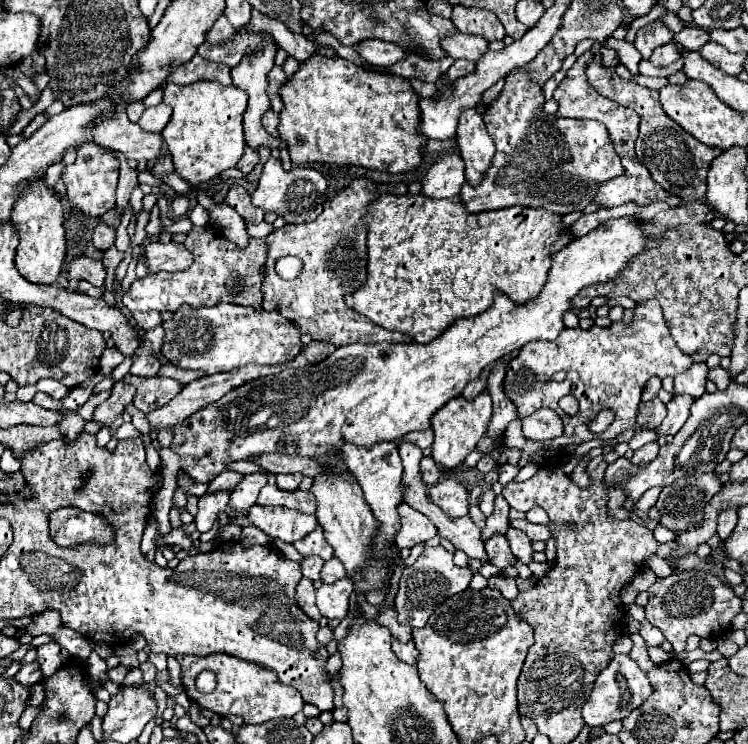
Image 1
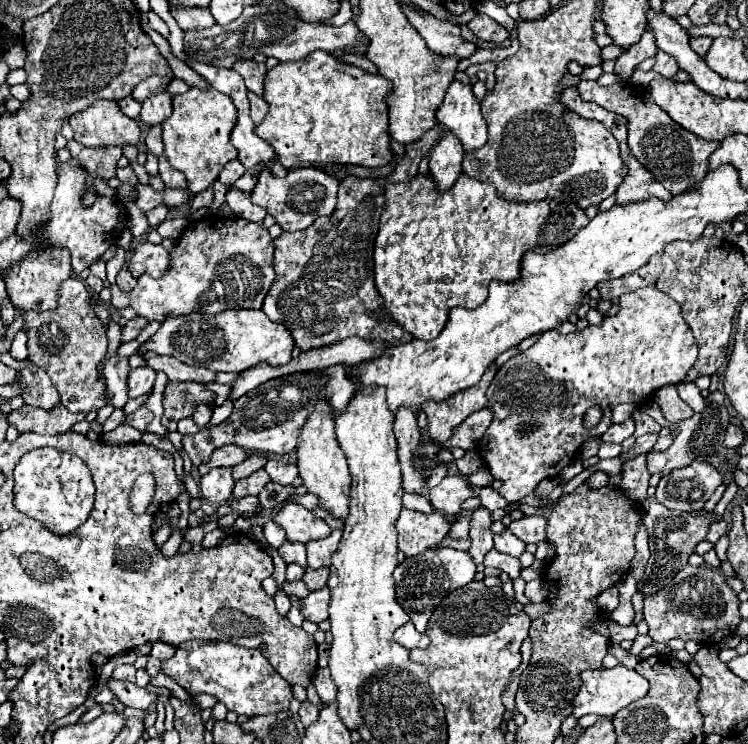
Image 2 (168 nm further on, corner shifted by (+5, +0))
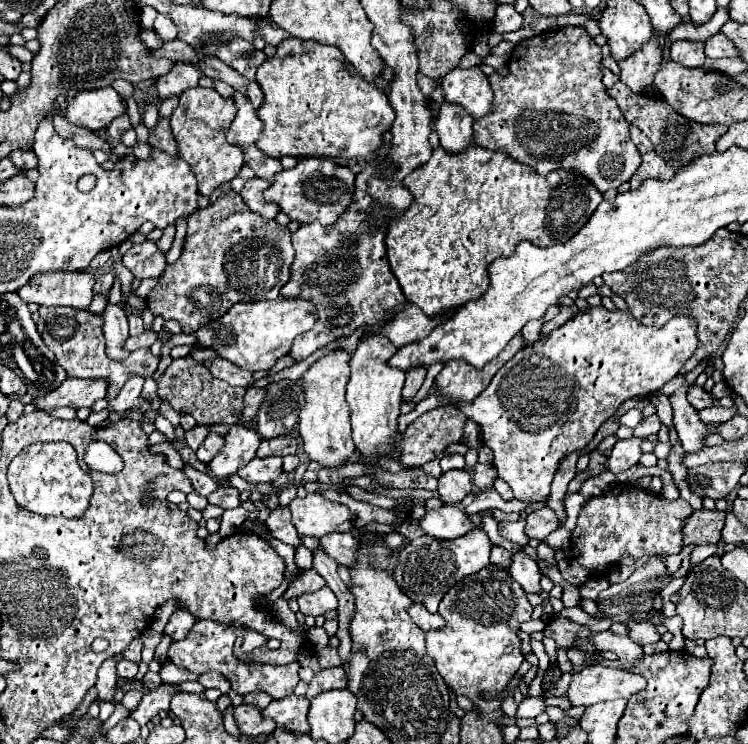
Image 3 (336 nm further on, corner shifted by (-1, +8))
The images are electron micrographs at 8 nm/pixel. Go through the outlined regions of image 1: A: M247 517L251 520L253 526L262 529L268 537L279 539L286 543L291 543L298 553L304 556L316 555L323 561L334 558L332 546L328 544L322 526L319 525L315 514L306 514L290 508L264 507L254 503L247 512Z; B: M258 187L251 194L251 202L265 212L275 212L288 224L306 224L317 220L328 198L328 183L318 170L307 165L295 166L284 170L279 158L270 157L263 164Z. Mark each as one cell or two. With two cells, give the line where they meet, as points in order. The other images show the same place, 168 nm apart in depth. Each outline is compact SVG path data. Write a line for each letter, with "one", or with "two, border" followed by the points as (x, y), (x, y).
A: two, border (318, 526), (301, 539), (291, 543)
B: one

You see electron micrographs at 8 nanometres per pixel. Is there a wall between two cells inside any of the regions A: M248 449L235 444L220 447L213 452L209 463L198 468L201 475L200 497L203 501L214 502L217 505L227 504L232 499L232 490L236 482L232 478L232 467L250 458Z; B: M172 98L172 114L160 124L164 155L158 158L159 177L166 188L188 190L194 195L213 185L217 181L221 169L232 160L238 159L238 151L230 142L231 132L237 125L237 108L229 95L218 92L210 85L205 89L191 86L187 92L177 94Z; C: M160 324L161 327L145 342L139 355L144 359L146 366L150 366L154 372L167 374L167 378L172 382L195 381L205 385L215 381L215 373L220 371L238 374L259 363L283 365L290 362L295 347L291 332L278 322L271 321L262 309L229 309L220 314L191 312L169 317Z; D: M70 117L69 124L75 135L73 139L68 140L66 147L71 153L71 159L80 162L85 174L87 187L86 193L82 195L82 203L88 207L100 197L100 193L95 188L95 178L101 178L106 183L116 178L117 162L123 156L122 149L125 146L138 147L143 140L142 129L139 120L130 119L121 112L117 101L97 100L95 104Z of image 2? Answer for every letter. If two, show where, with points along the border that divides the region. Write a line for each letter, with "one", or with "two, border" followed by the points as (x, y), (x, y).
A: two, border (231, 468), (223, 466), (213, 467), (201, 476)
B: two, border (164, 155), (166, 161), (184, 176), (188, 189)
C: two, border (143, 350), (147, 349), (159, 354), (171, 355), (190, 365), (209, 368), (214, 373)
D: two, border (72, 139), (89, 147), (118, 146), (121, 149)

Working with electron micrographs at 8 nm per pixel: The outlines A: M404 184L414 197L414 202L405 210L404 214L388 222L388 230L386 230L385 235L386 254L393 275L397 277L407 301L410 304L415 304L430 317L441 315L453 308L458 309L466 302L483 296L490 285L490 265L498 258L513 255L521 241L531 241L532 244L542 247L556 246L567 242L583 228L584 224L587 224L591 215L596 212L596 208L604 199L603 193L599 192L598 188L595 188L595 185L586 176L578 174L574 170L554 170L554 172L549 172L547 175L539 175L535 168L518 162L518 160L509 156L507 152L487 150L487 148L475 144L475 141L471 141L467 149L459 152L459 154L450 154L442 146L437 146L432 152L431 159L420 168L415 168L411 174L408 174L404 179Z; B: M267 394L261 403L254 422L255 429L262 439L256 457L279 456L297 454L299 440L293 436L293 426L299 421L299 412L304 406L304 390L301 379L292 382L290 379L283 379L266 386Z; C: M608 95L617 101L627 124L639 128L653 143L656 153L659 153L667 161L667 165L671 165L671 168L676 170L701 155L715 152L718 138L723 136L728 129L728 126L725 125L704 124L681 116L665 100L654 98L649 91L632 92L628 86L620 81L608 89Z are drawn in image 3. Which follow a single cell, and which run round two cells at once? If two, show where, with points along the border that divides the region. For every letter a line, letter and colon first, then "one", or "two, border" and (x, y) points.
A: one
B: two, border (291, 433), (276, 437), (262, 440)
C: one

